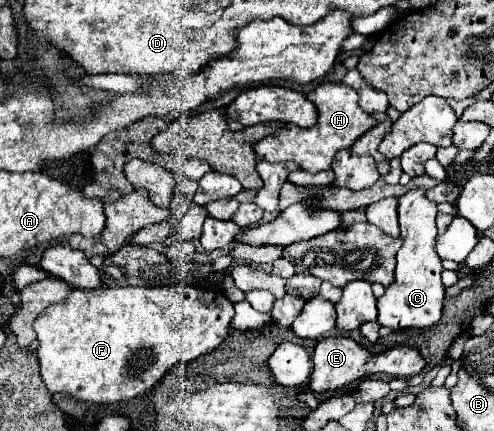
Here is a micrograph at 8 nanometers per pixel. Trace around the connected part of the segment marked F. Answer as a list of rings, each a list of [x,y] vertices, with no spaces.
[[[73,288],[67,302],[51,304],[33,322],[39,342],[41,378],[51,394],[63,392],[87,402],[123,402],[151,390],[171,366],[215,350],[225,340],[231,318],[233,304],[221,292],[207,288]]]

